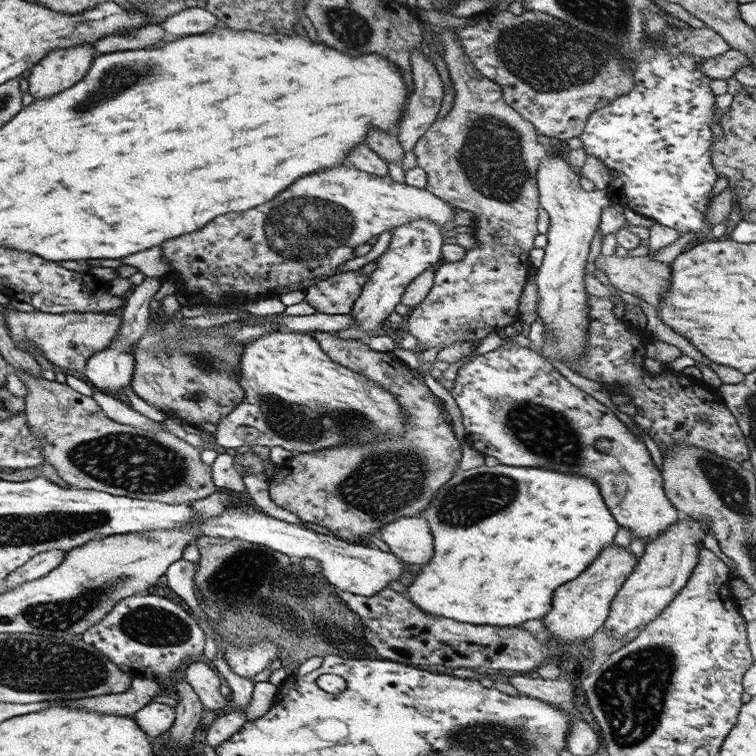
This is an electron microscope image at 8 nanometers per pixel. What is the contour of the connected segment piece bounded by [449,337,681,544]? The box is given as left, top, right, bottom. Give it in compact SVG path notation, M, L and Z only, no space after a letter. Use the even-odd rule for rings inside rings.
M512 337L502 339L501 346L496 350L472 357L466 364L462 364L453 380L453 389L449 392L462 413L466 442L485 457L494 456L500 464L506 466L536 466L562 474L592 478L602 492L604 504L608 506L619 526L632 531L631 540L639 538L644 540L645 544L654 541L660 533L664 533L676 522L681 514L666 496L661 470L656 467L644 441L638 439L610 407L571 384L538 352L522 348L516 342L510 344L508 340L512 340ZM598 440L616 440L624 446L624 452L620 454L620 458L602 454L596 450Z

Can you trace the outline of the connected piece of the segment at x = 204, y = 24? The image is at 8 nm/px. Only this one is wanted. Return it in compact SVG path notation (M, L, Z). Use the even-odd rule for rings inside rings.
M190 4L188 9L170 16L160 26L166 30L167 37L175 38L204 34L224 24L205 8Z

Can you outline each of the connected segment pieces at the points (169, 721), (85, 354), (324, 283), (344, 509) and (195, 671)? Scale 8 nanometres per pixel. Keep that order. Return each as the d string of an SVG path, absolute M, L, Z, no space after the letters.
M152 702L134 715L133 720L144 735L151 739L164 734L173 726L175 708L160 702Z
M3 307L6 326L10 336L17 343L30 341L43 352L43 356L53 365L70 370L84 370L89 359L108 349L122 328L122 317L111 313L68 312L62 314L42 311L22 312Z
M358 270L342 273L319 281L304 291L305 301L312 305L316 312L329 315L350 313L368 277Z
M312 331L311 336L320 344L320 349L333 359L333 362L347 366L356 373L380 383L400 401L406 413L406 426L398 440L404 440L404 442L388 442L388 438L382 438L374 446L344 444L328 450L318 450L315 453L293 455L285 463L277 465L275 472L269 476L270 497L274 503L288 512L293 512L302 521L325 526L341 541L371 544L368 536L375 530L380 532L384 525L400 517L421 516L422 511L430 505L430 501L435 498L442 485L454 475L461 460L461 446L452 431L453 425L448 424L448 420L442 416L440 398L430 391L424 381L420 382L418 378L414 378L412 372L395 355L390 352L375 352L359 339L340 338L337 331Z
M192 662L183 670L186 682L192 686L194 693L201 700L204 708L210 711L229 710L230 698L220 694L220 685L224 682L223 677L204 662Z

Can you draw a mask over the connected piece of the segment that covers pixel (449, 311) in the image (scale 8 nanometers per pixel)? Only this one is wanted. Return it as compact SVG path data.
M444 28L441 39L444 60L455 89L455 101L448 114L436 119L413 149L417 166L423 168L428 176L425 189L455 208L474 213L473 235L479 246L467 250L460 262L442 261L435 268L435 284L431 292L420 304L412 307L406 316L404 328L427 349L438 346L444 349L454 342L471 341L476 344L488 334L499 332L501 328L513 325L518 320L520 297L532 269L529 253L535 248L534 239L539 234L537 210L540 200L536 171L540 158L546 155L548 149L548 146L538 142L536 128L508 106L502 98L500 86L476 70L460 46L456 30Z

